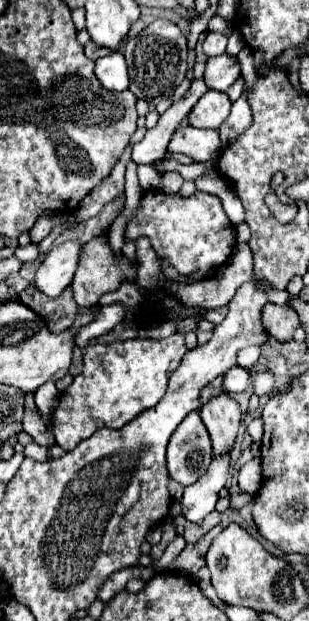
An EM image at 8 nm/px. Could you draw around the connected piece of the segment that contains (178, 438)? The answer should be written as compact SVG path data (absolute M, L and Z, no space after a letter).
M197 412L187 414L179 430L169 440L167 446L167 468L169 476L183 484L195 484L209 468L213 460L211 440L207 438L207 428Z

